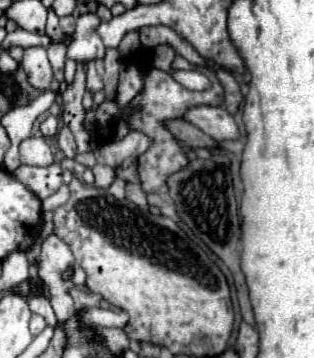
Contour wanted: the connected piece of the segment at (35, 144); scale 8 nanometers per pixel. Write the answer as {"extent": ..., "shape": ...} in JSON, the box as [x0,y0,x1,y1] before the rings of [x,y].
{"extent":[19,137,53,165],"shape":[[[27,137],[19,145],[19,155],[21,163],[25,165],[51,165],[53,163],[53,153],[51,147],[43,137]]]}

